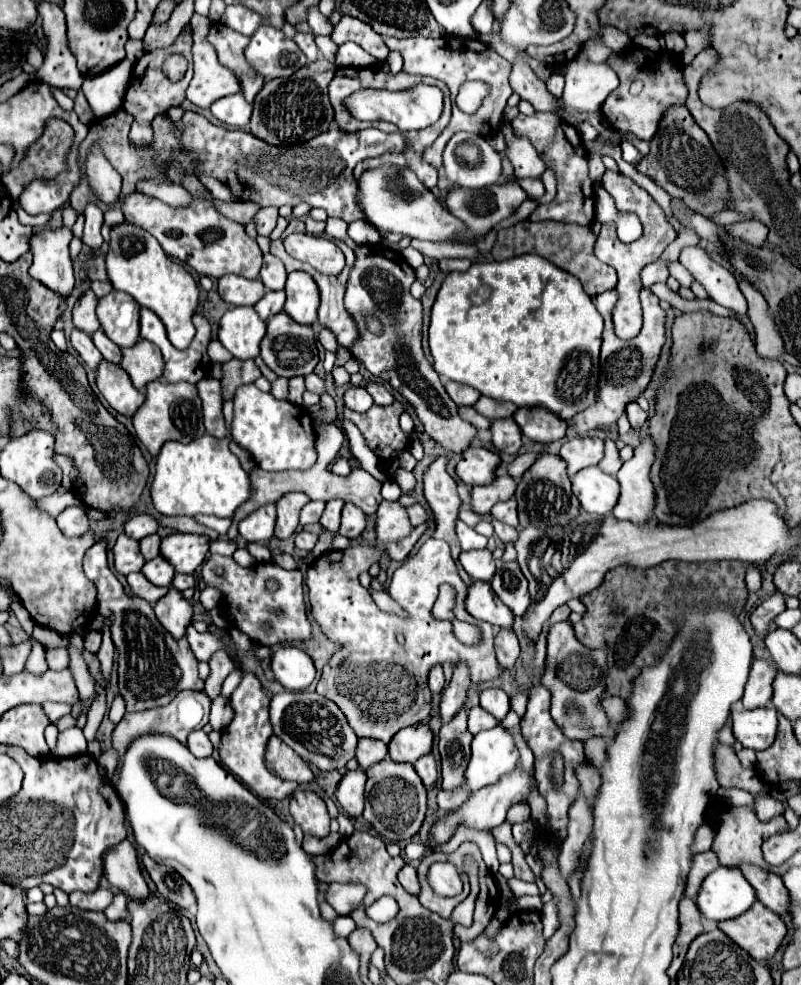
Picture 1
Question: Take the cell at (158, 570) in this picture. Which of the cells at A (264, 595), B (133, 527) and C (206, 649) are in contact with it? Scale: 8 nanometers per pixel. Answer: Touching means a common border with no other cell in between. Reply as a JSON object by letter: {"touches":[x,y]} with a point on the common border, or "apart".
{"A":"apart","B":"apart","C":"apart"}

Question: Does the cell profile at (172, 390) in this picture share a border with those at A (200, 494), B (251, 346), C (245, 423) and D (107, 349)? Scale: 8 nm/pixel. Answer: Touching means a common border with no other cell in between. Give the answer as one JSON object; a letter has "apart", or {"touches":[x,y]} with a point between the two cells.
{"A":{"touches":[179,442]},"B":"apart","C":"apart","D":"apart"}

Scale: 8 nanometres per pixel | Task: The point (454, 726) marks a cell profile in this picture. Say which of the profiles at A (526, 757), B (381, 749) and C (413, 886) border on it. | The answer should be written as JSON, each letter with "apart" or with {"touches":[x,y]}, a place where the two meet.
{"A":"apart","B":"apart","C":"apart"}

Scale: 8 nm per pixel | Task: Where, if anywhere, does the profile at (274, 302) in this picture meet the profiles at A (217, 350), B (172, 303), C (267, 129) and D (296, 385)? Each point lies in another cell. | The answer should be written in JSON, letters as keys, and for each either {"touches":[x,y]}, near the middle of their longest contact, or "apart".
{"A":"apart","B":"apart","C":"apart","D":"apart"}

